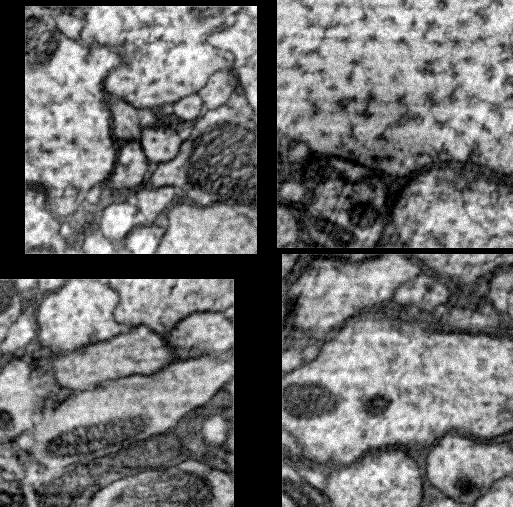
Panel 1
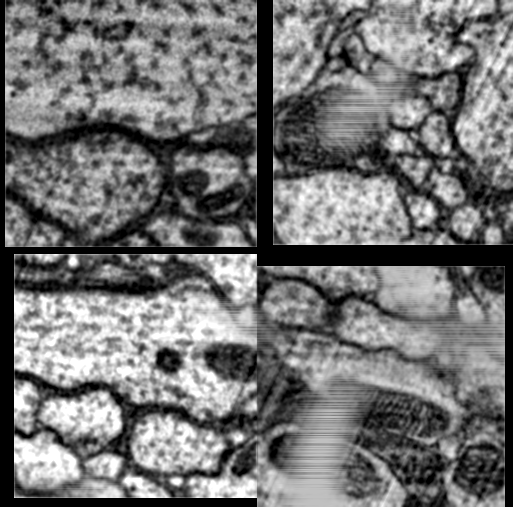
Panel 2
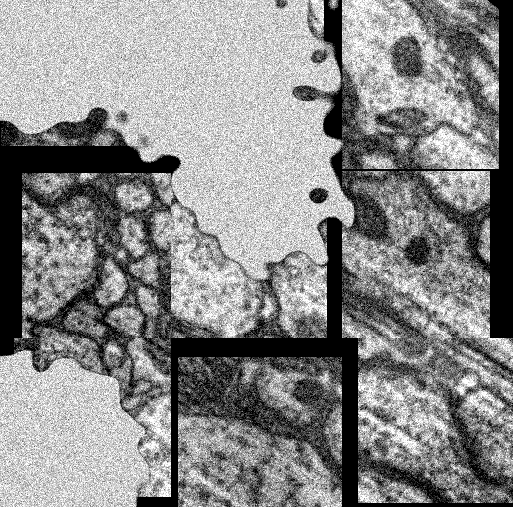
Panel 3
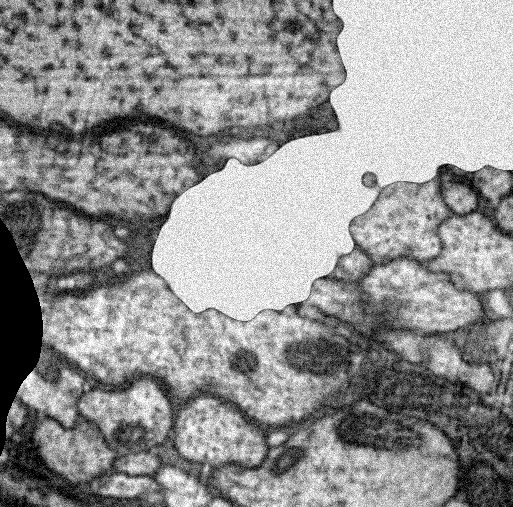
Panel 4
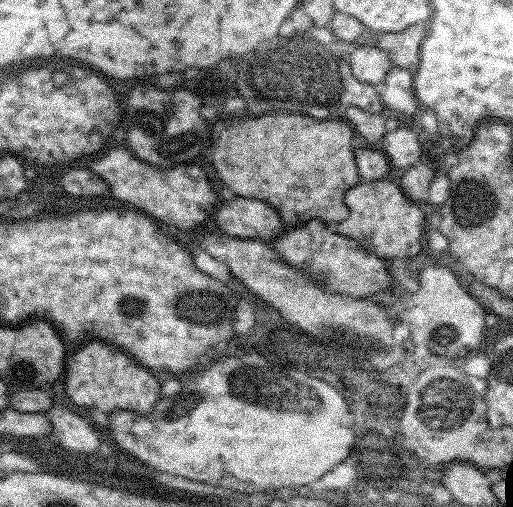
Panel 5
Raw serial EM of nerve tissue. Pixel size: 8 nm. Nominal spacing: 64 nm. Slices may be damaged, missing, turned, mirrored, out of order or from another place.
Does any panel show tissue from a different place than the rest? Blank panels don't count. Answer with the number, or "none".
none

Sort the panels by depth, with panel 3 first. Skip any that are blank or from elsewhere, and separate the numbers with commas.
3, 2, 1, 5, 4

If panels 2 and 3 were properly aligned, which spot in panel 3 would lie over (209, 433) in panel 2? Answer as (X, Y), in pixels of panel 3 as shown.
(430, 162)

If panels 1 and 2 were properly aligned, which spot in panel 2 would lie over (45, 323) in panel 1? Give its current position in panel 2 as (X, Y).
(444, 297)

